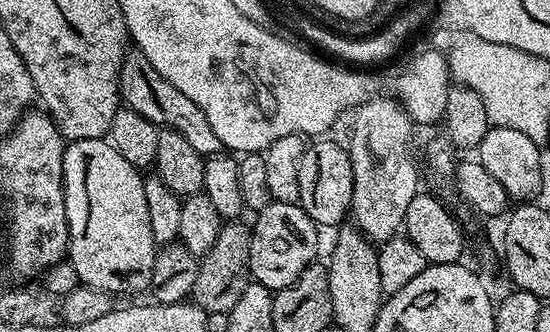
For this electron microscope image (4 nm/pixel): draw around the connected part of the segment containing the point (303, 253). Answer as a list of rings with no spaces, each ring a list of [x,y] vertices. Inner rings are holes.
[[[273,201],[256,214],[257,222],[251,228],[251,259],[249,276],[256,284],[274,291],[291,287],[303,275],[303,271],[318,260],[317,248],[321,245],[319,226],[303,211],[300,203]]]

